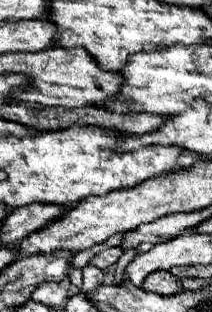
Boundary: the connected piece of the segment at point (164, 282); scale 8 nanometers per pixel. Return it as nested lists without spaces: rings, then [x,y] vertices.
[[[154,271],[144,279],[142,289],[158,295],[176,295],[182,291],[182,283],[168,271]]]

